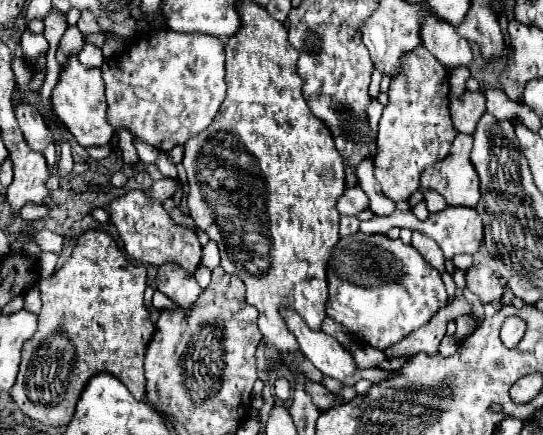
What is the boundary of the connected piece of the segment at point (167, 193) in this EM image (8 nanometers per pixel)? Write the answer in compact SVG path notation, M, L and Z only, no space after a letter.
M160 178L154 182L152 190L150 190L150 196L154 200L168 200L168 198L174 198L176 190L182 188L184 184L178 180L178 178Z

